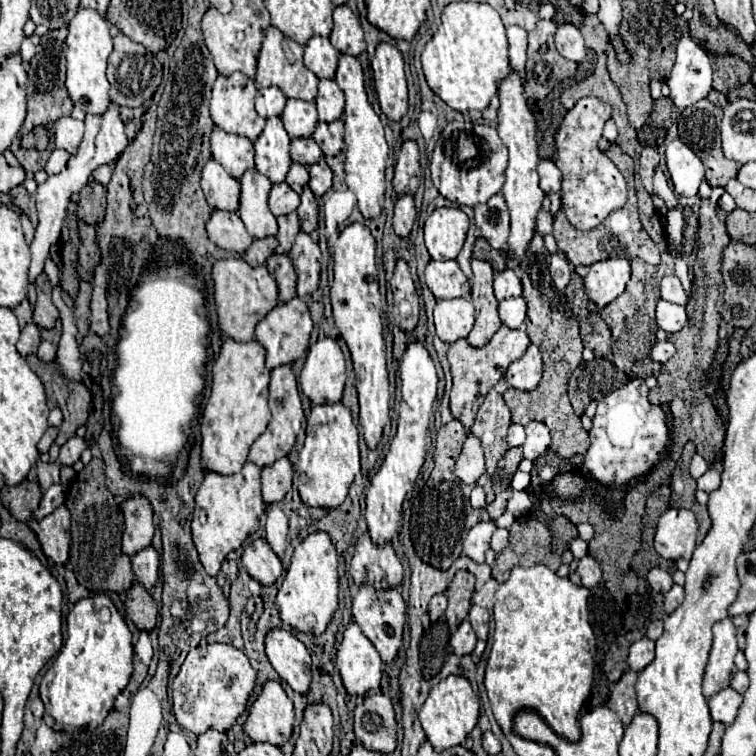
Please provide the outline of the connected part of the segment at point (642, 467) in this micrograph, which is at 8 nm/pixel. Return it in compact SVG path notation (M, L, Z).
M633 379L599 401L593 427L589 429L591 445L583 455L583 463L579 465L581 475L591 477L599 485L615 489L635 477L645 475L661 461L665 449L669 447L667 417L659 405L649 403L647 393L649 387L645 381Z

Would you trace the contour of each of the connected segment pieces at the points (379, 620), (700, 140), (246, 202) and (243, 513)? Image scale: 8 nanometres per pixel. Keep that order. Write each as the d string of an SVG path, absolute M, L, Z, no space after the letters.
M369 585L359 587L357 595L353 597L353 617L355 623L361 627L363 635L375 645L381 655L383 663L393 663L399 655L403 645L403 627L405 627L405 601L399 591L375 591Z
M703 99L687 109L683 109L679 121L677 121L677 131L679 131L679 139L683 139L683 143L687 143L687 147L691 147L691 151L695 151L695 155L703 161L707 173L705 179L711 187L725 187L729 179L737 177L739 173L739 163L725 159L723 151L721 151L721 137L719 137L719 123L723 117L723 109L713 105L709 99Z
M247 171L241 177L239 217L253 239L265 239L269 235L277 235L277 219L267 207L269 191L271 181L265 175L257 171Z
M245 463L241 473L235 475L219 475L219 473L205 473L205 479L195 495L195 511L191 521L193 541L199 551L199 559L205 571L215 577L221 569L225 557L239 549L243 541L257 531L259 517L265 511L265 503L261 499L261 469L253 463Z

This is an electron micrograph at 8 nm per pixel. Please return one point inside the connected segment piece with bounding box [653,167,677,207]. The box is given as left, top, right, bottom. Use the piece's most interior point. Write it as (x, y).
(660, 186)

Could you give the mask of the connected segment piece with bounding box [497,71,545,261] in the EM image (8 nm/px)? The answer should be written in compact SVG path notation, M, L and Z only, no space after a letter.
M511 71L505 79L499 81L499 111L497 111L497 131L503 139L505 147L509 149L509 165L505 169L505 185L503 195L511 213L511 235L509 235L509 257L521 261L525 255L525 249L529 247L529 241L535 233L535 217L541 209L541 203L545 199L545 193L539 187L539 175L537 175L537 125L533 113L527 107L527 101L523 97L523 77L517 71Z

